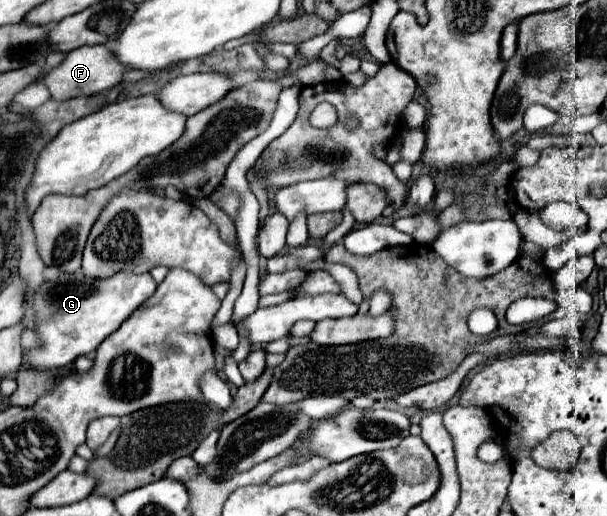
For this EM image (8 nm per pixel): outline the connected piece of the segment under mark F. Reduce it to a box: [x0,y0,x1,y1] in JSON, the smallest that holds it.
[41,45,125,101]

